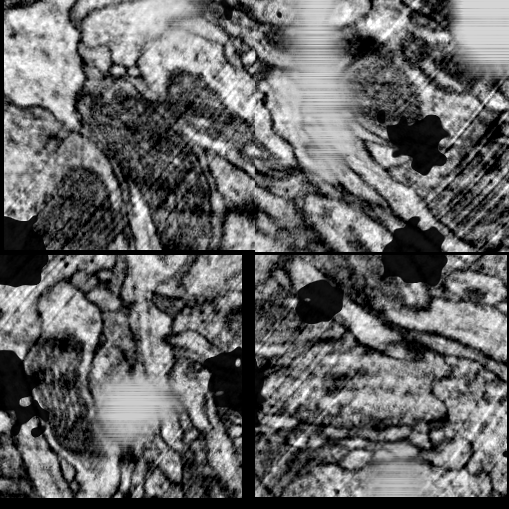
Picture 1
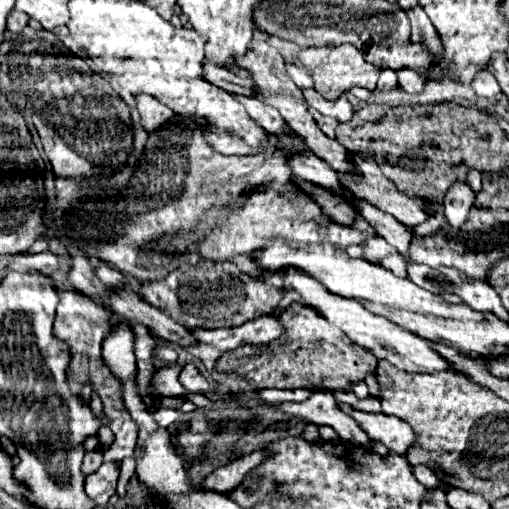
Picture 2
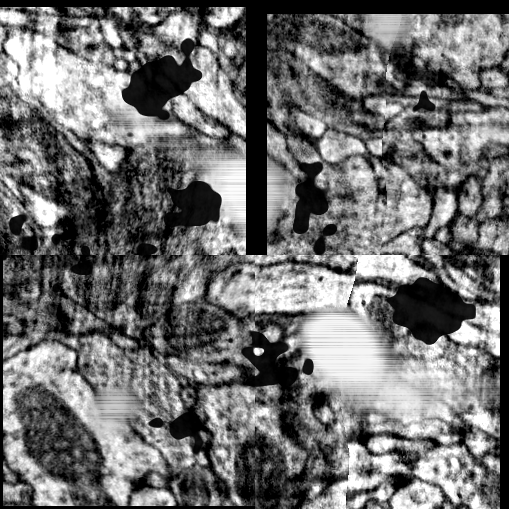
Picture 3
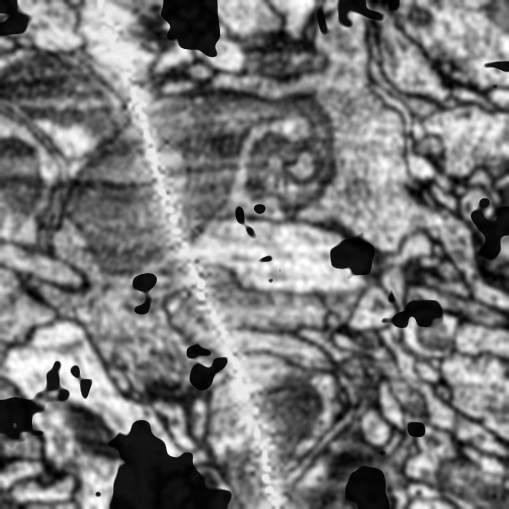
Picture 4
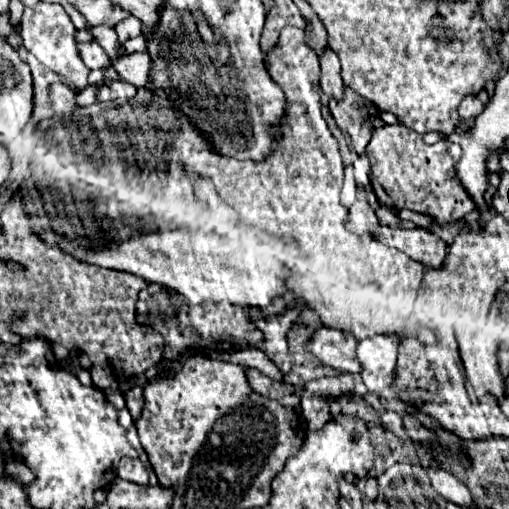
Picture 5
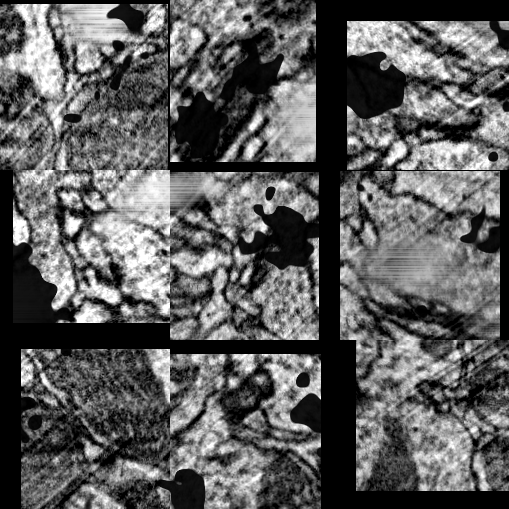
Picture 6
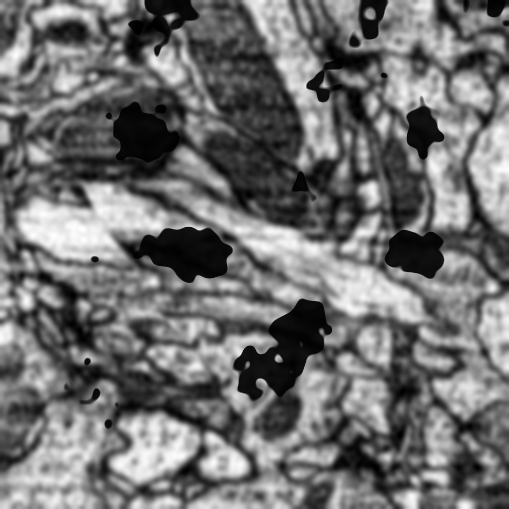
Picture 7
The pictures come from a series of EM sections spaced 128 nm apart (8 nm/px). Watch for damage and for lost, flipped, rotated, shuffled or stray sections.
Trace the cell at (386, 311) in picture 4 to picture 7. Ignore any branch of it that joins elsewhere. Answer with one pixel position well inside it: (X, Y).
(434, 361)

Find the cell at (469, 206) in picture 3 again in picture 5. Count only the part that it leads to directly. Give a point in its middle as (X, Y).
(423, 246)

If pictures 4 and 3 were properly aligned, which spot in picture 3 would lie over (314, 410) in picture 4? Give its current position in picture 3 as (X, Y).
(288, 454)

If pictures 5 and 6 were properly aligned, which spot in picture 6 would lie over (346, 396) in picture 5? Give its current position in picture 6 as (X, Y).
(226, 324)

